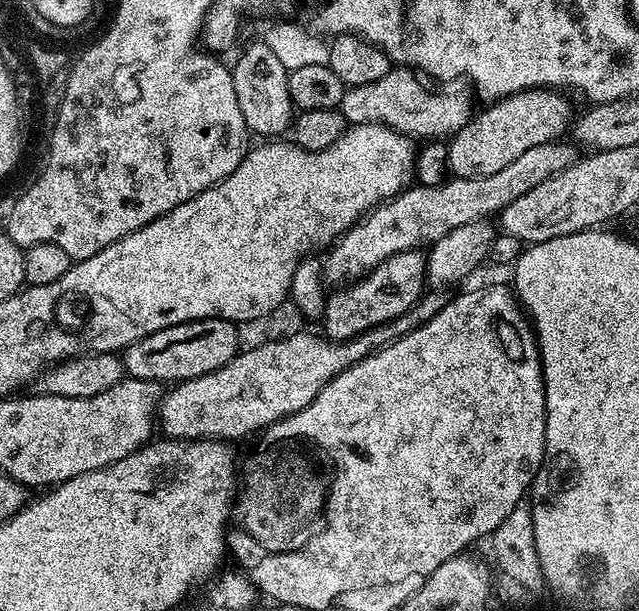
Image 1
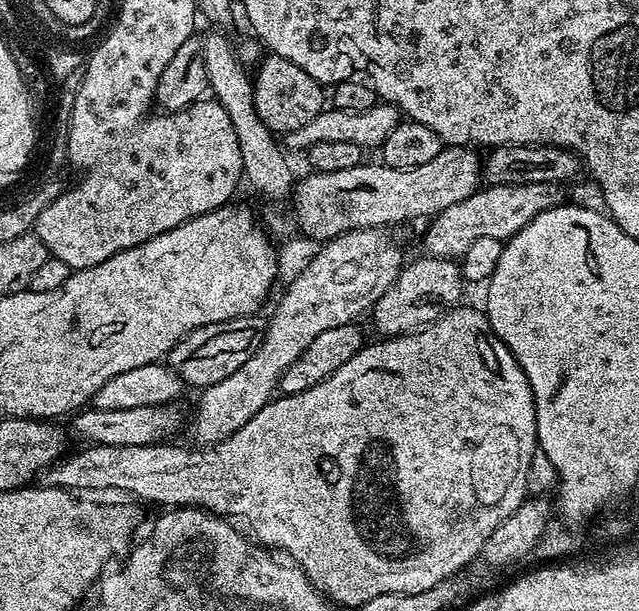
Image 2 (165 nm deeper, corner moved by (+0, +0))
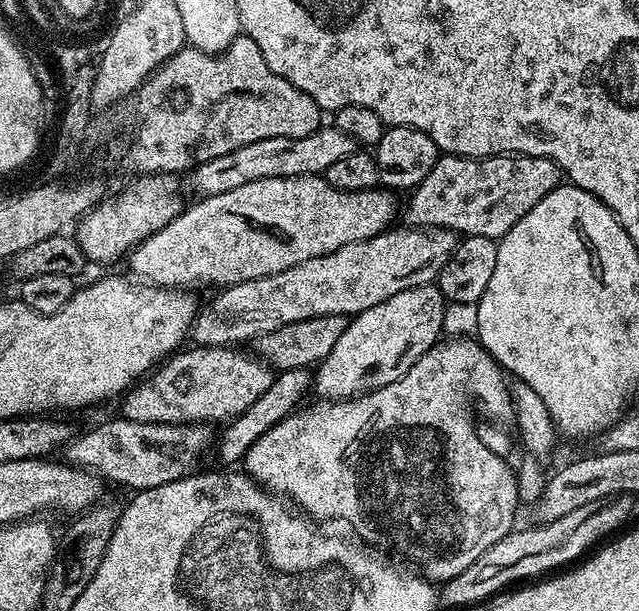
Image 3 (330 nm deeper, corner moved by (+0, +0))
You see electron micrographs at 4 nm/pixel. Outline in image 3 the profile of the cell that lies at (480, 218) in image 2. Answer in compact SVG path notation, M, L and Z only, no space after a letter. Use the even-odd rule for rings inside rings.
M393 226L387 232L380 232L369 240L350 242L330 254L298 262L298 266L290 266L290 270L282 270L282 274L228 285L227 288L217 291L213 295L216 297L205 308L203 305L197 311L192 323L191 339L196 339L193 341L197 345L206 348L236 346L239 345L239 340L252 342L257 336L273 332L282 326L290 326L290 322L302 322L306 318L318 318L326 314L351 318L362 310L370 310L370 306L378 306L378 302L386 302L386 298L394 298L394 294L402 290L433 283L456 248L457 233L449 232L447 228L403 227Z

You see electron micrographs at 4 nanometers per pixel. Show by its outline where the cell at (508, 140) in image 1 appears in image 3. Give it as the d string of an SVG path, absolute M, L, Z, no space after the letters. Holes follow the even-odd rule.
M323 175L318 176L291 176L290 178L262 178L261 180L255 180L254 182L246 182L246 186L238 186L235 190L226 190L226 194L214 194L213 196L206 196L197 199L197 204L189 203L185 207L184 211L179 212L170 222L166 222L166 226L162 226L162 230L158 230L154 234L150 234L150 238L146 238L141 244L136 245L126 257L126 264L132 267L131 275L139 278L141 281L156 284L159 288L174 288L177 290L197 290L196 288L212 288L211 290L223 290L230 284L241 284L242 282L250 282L254 278L266 278L267 276L273 276L274 274L282 274L282 270L290 270L290 266L298 266L298 262L306 262L310 258L318 258L322 254L330 254L334 250L338 250L342 246L346 246L350 242L362 242L363 240L369 240L374 238L380 232L387 232L389 228L393 227L395 216L398 216L398 208L396 212L396 200L391 191L383 186L377 186L375 188L367 188L366 190L354 190L353 192L347 192L346 190L338 190L334 186L330 186L325 182Z

